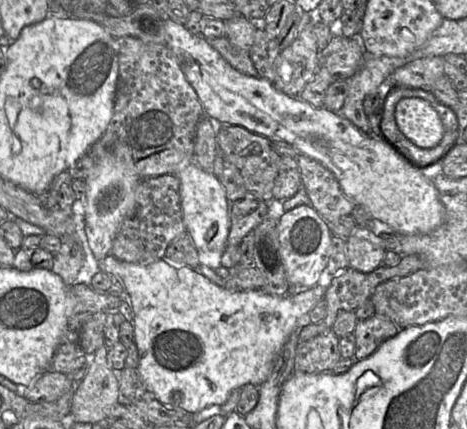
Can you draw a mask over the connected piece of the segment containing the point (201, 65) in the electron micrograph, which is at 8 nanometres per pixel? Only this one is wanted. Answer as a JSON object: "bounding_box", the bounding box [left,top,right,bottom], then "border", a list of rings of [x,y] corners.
{"bounding_box":[164,18,444,234],"border":[[[170,18],[164,21],[166,45],[175,55],[185,78],[193,87],[204,113],[210,120],[222,124],[241,126],[269,140],[281,139],[293,145],[299,154],[306,155],[329,169],[338,181],[344,194],[356,206],[362,207],[376,220],[383,222],[382,232],[398,234],[427,234],[437,229],[444,220],[444,206],[440,201],[431,175],[432,169],[425,169],[409,160],[398,148],[394,148],[382,136],[363,133],[340,112],[325,107],[316,108],[299,98],[292,98],[278,91],[273,84],[260,76],[245,75],[231,65],[207,42],[202,35],[193,35],[182,24]]]}

